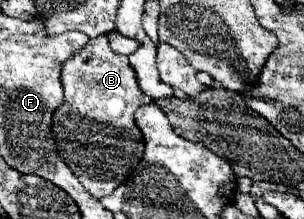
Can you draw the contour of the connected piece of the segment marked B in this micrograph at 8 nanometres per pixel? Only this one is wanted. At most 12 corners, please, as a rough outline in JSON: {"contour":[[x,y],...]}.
{"contour":[[108,36],[64,62],[58,152],[94,198],[144,140],[140,90]]}

